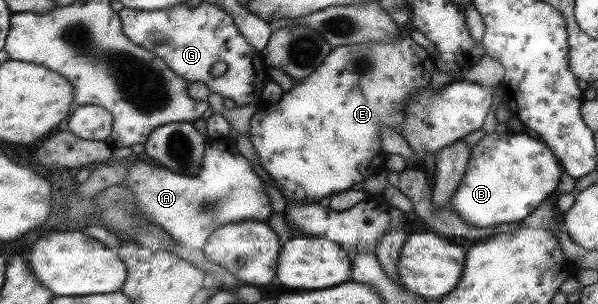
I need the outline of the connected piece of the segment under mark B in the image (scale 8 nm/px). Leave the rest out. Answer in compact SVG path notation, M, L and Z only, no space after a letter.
M527 132L487 133L471 150L466 176L451 197L453 210L477 228L522 221L559 186L561 168L553 154Z

